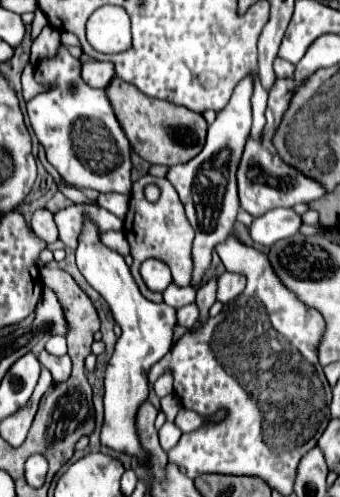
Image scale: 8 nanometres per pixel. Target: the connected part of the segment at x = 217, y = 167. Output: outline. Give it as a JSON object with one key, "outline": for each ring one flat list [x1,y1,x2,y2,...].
{"outline":[[250,72,240,80,240,84,234,88,234,94,228,102,228,106,218,112,216,120,208,126,208,140,206,146,198,156,194,156,186,164,172,166,168,172,168,180,176,188,180,202,186,208,186,216,196,230,196,240,194,240,194,278,190,286,198,286,202,280,204,270,210,266,214,246,224,242,228,234,232,232,232,226,236,222,236,214,240,208,238,202,238,188,236,188,236,172,238,164,246,146,246,140,250,136,250,126,252,126,252,94,254,94,254,78,256,74]]}

